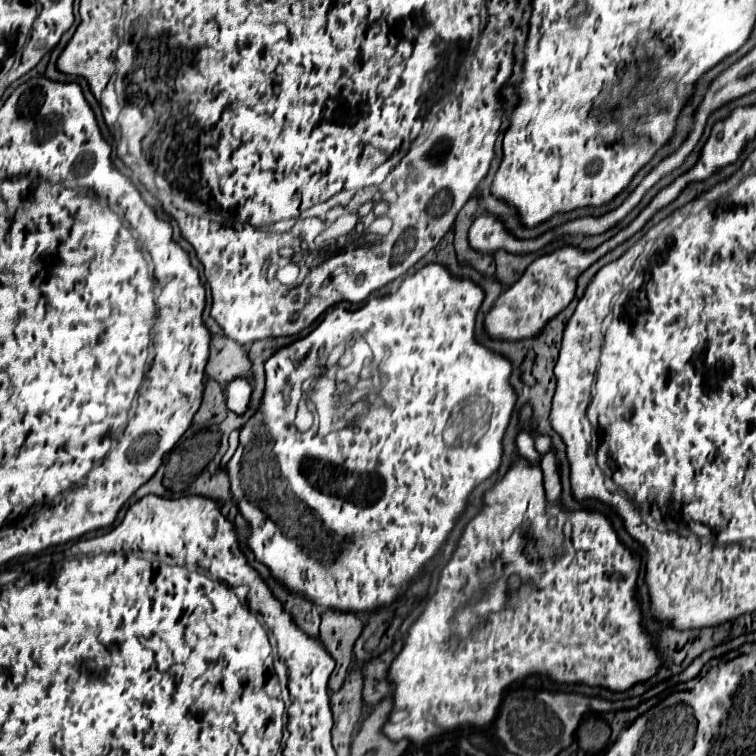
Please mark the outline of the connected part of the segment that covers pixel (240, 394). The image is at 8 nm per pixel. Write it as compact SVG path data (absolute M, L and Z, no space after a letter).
M236 379L236 381L230 381L226 385L226 405L230 411L234 413L244 413L246 407L248 407L248 399L250 399L250 393L252 393L252 387L246 379Z

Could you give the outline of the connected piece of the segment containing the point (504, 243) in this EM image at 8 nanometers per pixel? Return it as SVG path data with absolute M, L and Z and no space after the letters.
M480 215L472 223L468 239L470 245L480 253L494 253L496 249L508 249L510 253L530 253L550 243L552 235L546 231L534 239L518 239L506 229L502 219L494 215Z

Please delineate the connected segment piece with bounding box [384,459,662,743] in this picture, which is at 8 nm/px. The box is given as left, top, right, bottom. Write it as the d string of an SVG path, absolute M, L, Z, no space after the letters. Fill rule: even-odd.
M524 459L514 463L504 479L485 493L484 511L466 525L456 553L440 573L442 583L438 583L436 595L410 627L404 649L390 667L396 689L392 717L384 725L384 733L392 741L408 737L422 743L454 727L486 727L496 717L504 689L530 675L548 675L557 684L590 683L626 691L656 673L662 657L654 651L654 641L644 633L642 623L634 621L636 615L640 617L634 593L640 559L622 551L614 527L597 511L568 513L576 559L554 583L538 587L534 579L526 583L526 579L514 579L520 575L510 575L506 579L510 607L490 613L484 625L470 631L464 641L452 637L458 605L468 603L464 591L472 591L476 581L482 581L488 573L504 575L500 555L505 540L524 523L525 505L546 505L545 496L540 467L530 467ZM480 683L486 687L482 699L478 699Z

